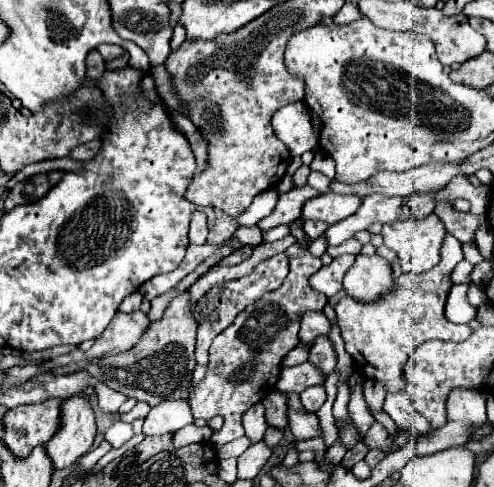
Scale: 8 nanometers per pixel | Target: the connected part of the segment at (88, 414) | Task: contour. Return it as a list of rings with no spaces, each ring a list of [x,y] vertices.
[[[74,394],[62,404],[60,432],[44,446],[54,470],[70,468],[82,458],[96,438],[94,412],[84,396]]]

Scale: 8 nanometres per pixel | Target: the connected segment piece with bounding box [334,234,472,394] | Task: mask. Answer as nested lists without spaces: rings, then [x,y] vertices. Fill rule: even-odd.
[[[446,236],[446,242],[442,246],[442,260],[438,266],[434,266],[430,272],[418,276],[420,290],[416,292],[416,302],[406,304],[406,284],[398,284],[392,294],[386,294],[378,302],[362,304],[348,296],[344,296],[336,304],[336,316],[338,326],[342,330],[342,338],[346,342],[346,352],[352,356],[352,360],[360,360],[358,364],[372,370],[368,378],[378,380],[384,384],[386,394],[394,394],[404,390],[404,364],[410,360],[414,350],[424,344],[426,340],[450,340],[450,342],[462,342],[472,334],[472,328],[468,324],[452,324],[444,316],[444,304],[448,298],[448,292],[452,288],[450,274],[454,266],[462,260],[462,248],[460,242],[454,236]]]

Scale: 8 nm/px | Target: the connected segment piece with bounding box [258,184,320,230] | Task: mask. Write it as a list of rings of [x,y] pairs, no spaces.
[[[308,184],[282,194],[278,198],[278,204],[276,204],[274,212],[270,216],[262,218],[260,224],[258,224],[258,228],[260,230],[268,230],[268,228],[274,228],[274,226],[280,226],[280,224],[292,224],[302,214],[302,206],[310,198],[316,198],[316,196],[320,196],[320,192],[314,190]]]

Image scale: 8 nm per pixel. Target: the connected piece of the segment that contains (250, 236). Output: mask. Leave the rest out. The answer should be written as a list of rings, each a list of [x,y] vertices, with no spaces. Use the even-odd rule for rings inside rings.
[[[238,228],[234,232],[234,238],[240,240],[242,246],[254,248],[254,246],[258,246],[262,242],[262,232],[258,228]]]

